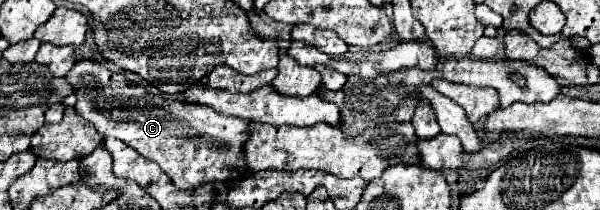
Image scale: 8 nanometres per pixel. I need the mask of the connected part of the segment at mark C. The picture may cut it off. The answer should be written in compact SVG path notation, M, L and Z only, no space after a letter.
M77 62L65 78L75 90L79 116L89 120L101 136L115 136L157 162L179 190L191 190L205 182L243 180L251 174L243 156L243 146L251 134L249 120L223 116L201 104L151 94L145 86L133 84L125 74L115 74L101 62Z

